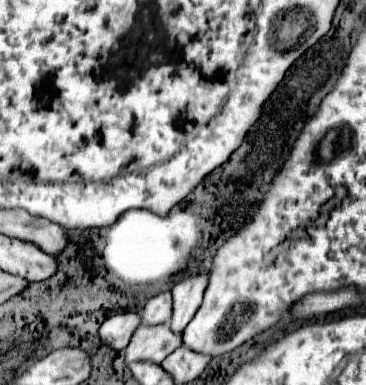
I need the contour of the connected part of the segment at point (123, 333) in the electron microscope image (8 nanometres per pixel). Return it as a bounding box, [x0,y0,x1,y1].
[97,312,139,350]

